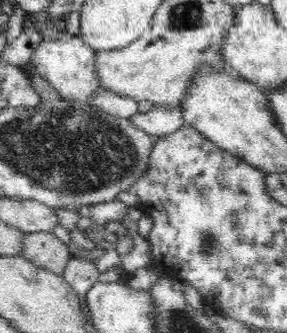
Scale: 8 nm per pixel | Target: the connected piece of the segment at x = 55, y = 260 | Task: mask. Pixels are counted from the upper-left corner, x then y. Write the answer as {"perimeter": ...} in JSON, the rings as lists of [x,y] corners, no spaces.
{"perimeter":[[[53,232],[26,233],[22,257],[34,265],[61,275],[72,259],[68,244],[62,242]]]}

